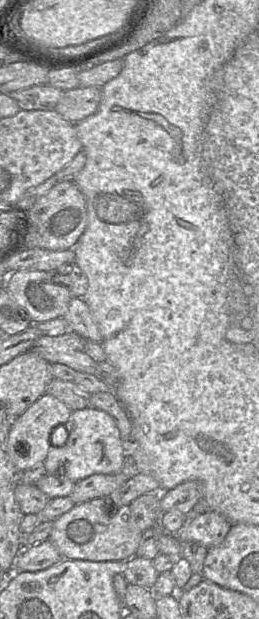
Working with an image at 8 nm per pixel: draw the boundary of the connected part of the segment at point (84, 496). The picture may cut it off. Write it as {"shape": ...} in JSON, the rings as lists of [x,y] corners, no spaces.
{"shape":[[[126,456],[123,468],[118,474],[88,476],[76,482],[69,497],[75,504],[107,497],[135,474],[139,473],[136,472],[134,459],[131,456]]]}

